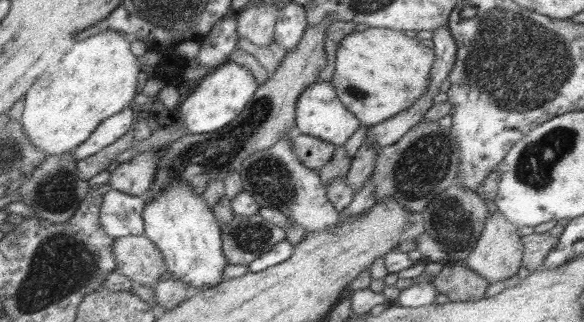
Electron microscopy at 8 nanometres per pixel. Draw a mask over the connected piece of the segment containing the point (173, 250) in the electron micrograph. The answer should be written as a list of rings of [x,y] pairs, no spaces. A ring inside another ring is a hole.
[[[173,179],[154,197],[153,200],[143,198],[143,235],[159,249],[167,272],[171,272],[174,279],[196,288],[202,284],[213,286],[221,281],[220,273],[226,262],[221,252],[220,224],[202,196],[193,190],[189,182]]]

